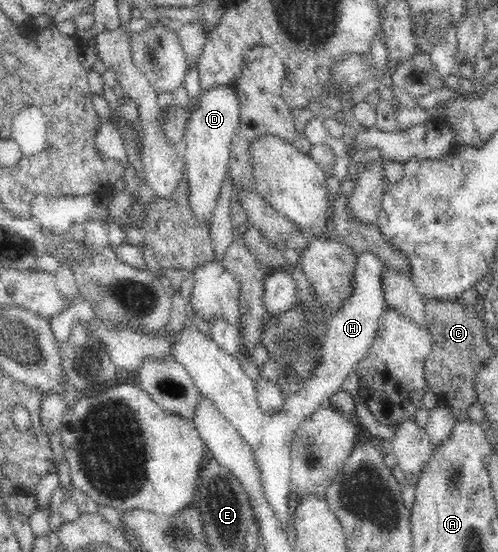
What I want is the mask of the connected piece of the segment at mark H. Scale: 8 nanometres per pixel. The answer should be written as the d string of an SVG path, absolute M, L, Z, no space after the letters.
M363 250L356 255L357 263L354 278L351 282L351 294L343 306L331 316L323 344L323 358L319 362L319 370L303 384L299 392L290 392L285 408L278 414L267 415L259 407L256 384L247 376L238 356L227 354L219 349L219 345L210 337L203 335L197 327L184 325L178 341L172 346L172 358L175 358L192 376L201 394L221 412L243 437L243 441L251 447L257 469L261 473L261 491L279 519L281 531L289 528L289 520L293 521L289 508L291 440L293 432L300 422L307 419L319 406L329 401L331 396L341 390L341 382L353 372L357 363L367 354L369 346L375 338L380 316L389 308L383 300L381 281L386 266L378 256L370 250Z

